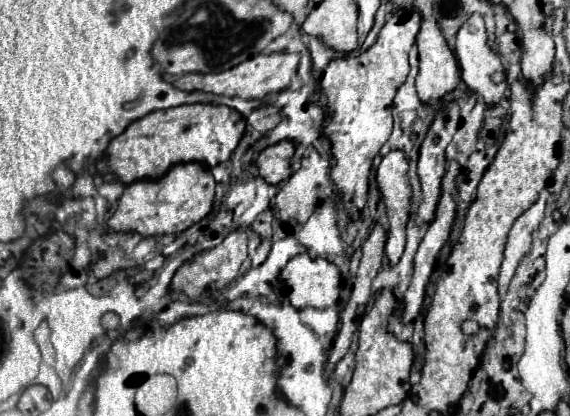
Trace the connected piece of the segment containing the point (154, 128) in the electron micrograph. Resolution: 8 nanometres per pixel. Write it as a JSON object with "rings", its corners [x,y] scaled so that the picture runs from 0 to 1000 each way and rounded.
{"rings":[[[344,248],[270,267],[235,291],[214,325],[200,329],[168,401],[182,421],[196,411],[218,445],[235,435],[281,430],[295,416],[298,401],[316,392],[351,392],[372,406],[404,382],[407,363],[425,334],[428,305],[432,286],[393,252]]]}

